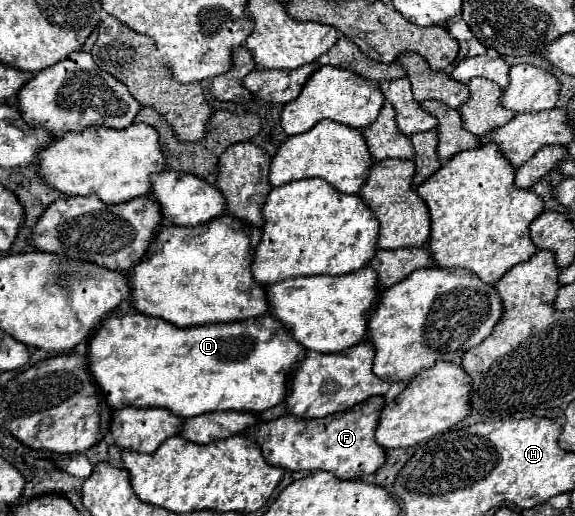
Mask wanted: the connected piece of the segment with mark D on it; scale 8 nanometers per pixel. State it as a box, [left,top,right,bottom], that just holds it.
[89,314,305,418]

